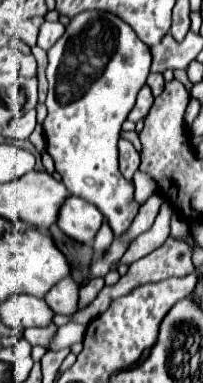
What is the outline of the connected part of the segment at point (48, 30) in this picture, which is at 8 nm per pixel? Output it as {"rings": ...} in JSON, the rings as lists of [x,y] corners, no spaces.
{"rings":[[[46,21],[42,27],[40,27],[40,35],[38,35],[38,47],[40,49],[44,49],[44,51],[48,51],[58,39],[60,39],[60,35],[64,33],[64,25],[62,23],[50,23],[50,21]]]}

